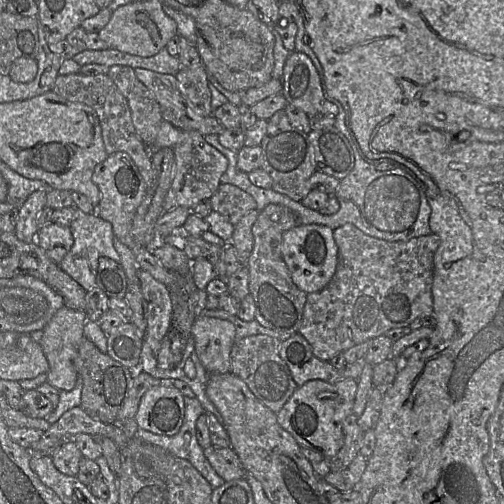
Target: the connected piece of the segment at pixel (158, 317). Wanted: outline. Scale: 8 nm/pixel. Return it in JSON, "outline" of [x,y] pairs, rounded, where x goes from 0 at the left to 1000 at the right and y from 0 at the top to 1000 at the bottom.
{"outline":[[[284,534],[276,538],[276,556],[282,581],[294,603],[290,665],[321,677],[333,661],[341,629],[335,573]]]}

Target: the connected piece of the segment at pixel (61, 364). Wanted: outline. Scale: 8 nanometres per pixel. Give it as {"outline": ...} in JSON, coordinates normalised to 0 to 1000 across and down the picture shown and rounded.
{"outline":[[[127,607],[105,625],[83,655],[85,665],[77,683],[97,720],[93,758],[115,774],[141,774],[151,762],[155,740],[149,730],[149,710],[167,671],[167,645],[173,635],[169,617]]]}

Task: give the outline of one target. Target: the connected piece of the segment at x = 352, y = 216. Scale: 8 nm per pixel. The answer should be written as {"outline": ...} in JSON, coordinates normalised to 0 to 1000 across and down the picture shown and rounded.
{"outline":[[[413,266],[407,276],[454,317],[452,333],[437,353],[438,363],[462,365],[498,385],[508,399],[508,413],[516,419],[532,405],[554,405],[579,419],[593,444],[635,444],[663,456],[687,442],[698,442],[724,464],[766,478],[810,478],[857,462],[851,448],[855,411],[837,365],[813,335],[776,315],[732,317],[714,296],[702,298],[702,329],[694,343],[675,357],[661,385],[671,395],[675,413],[665,425],[649,427],[538,373],[504,367],[492,345],[470,331],[472,302],[442,290],[435,268]]]}

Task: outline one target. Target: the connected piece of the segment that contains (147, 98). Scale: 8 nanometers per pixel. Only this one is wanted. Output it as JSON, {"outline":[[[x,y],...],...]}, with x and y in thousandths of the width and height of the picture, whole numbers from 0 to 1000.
{"outline":[[[226,129],[212,149],[252,196],[272,266],[290,288],[302,288],[325,240],[306,185],[272,155],[262,133]]]}

